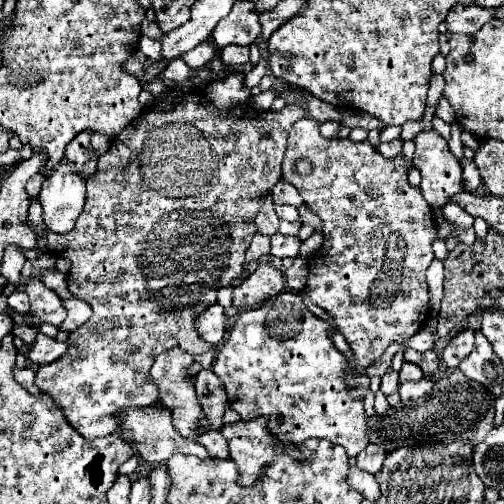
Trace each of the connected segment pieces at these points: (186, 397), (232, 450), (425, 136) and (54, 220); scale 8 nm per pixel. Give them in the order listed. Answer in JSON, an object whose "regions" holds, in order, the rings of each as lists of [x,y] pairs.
{"regions":[[[[177,346],[177,348],[171,348],[171,350],[159,354],[155,358],[149,374],[151,374],[153,384],[159,388],[159,404],[163,408],[171,410],[171,414],[173,414],[173,428],[181,436],[185,436],[189,440],[197,440],[199,432],[195,428],[197,428],[197,422],[199,422],[199,416],[201,416],[203,410],[201,410],[201,404],[199,404],[199,400],[195,396],[193,384],[187,382],[187,368],[191,366],[191,362],[193,362],[193,356]]],[[[255,418],[251,422],[225,424],[221,428],[221,434],[229,444],[229,458],[239,468],[239,484],[251,486],[263,466],[275,460],[275,456],[299,456],[295,444],[283,448],[283,444],[279,444],[275,436],[267,432],[267,420],[263,418]]],[[[435,130],[419,132],[415,136],[415,146],[417,146],[417,150],[415,150],[415,156],[413,156],[413,164],[415,164],[415,168],[423,176],[421,192],[423,192],[425,200],[427,200],[427,204],[431,204],[431,208],[443,208],[453,194],[463,190],[463,184],[461,184],[461,164],[449,152],[447,140],[443,140]]],[[[59,164],[55,172],[41,186],[39,202],[43,206],[43,220],[51,232],[67,234],[85,204],[85,180],[73,172],[73,164]]]]}

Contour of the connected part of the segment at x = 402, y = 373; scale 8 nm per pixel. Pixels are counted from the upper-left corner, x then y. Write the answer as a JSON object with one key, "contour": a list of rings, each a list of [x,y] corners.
{"contour":[[[403,362],[401,370],[399,370],[399,382],[401,382],[401,384],[403,384],[403,382],[407,382],[407,380],[417,382],[417,380],[421,380],[421,378],[423,378],[423,372],[421,372],[421,368],[419,368],[419,366],[409,364],[409,362]]]}

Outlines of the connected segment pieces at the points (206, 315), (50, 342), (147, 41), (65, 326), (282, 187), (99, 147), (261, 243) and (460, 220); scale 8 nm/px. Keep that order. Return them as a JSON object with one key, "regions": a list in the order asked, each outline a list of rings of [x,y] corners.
{"regions":[[[[221,304],[209,306],[195,320],[199,336],[209,344],[219,344],[225,336],[225,312]]],[[[37,334],[37,336],[35,336],[35,342],[31,344],[31,350],[29,350],[27,358],[29,358],[33,364],[43,366],[43,364],[55,362],[55,360],[61,358],[65,352],[67,352],[67,344],[65,344],[65,342],[57,342],[55,338],[49,338],[49,336],[45,336],[45,334]]],[[[141,36],[141,42],[139,42],[139,50],[153,58],[153,60],[159,60],[161,58],[161,40],[155,40],[155,38],[147,38],[147,36]]],[[[69,296],[61,300],[65,310],[67,310],[67,318],[65,322],[59,326],[59,330],[63,332],[75,332],[81,324],[85,324],[91,316],[91,306],[85,304],[83,300],[79,300],[77,296]]],[[[285,180],[277,182],[277,186],[271,190],[271,196],[273,196],[273,204],[289,204],[295,208],[299,208],[303,204],[303,198],[299,196],[297,188],[287,184]]],[[[93,132],[93,136],[91,136],[91,144],[93,144],[93,148],[95,148],[97,154],[103,154],[105,150],[109,150],[109,146],[111,146],[111,138],[105,136],[105,134]]],[[[254,236],[249,248],[247,249],[245,255],[245,262],[249,263],[251,261],[257,261],[260,257],[264,255],[265,251],[265,241],[260,236]]],[[[449,202],[443,208],[443,218],[451,220],[455,224],[455,228],[469,228],[469,226],[473,226],[473,218],[457,202]]]]}

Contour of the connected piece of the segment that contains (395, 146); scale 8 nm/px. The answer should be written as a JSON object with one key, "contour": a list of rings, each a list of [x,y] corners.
{"contour":[[[397,138],[388,143],[381,143],[377,150],[379,150],[385,158],[394,158],[402,152],[402,146],[402,140]]]}

